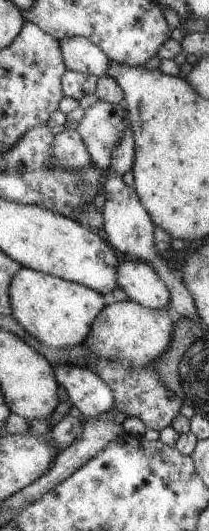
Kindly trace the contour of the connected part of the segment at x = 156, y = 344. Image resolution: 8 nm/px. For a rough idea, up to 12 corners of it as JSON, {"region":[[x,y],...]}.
{"region":[[105,306],[82,345],[114,407],[148,430],[184,404],[153,368],[175,315]]}

